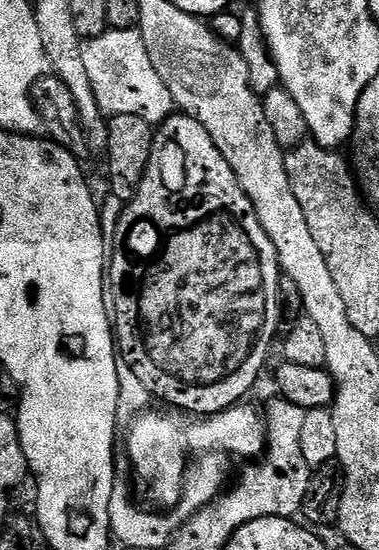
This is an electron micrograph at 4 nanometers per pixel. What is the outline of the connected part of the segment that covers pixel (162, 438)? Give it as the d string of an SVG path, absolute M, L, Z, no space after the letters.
M239 403L232 409L225 409L205 419L191 420L194 421L191 425L181 425L176 418L165 417L155 411L147 411L133 418L128 425L130 434L126 437L124 453L130 459L132 489L137 500L162 511L173 510L182 498L182 483L186 480L190 453L225 453L235 458L257 458L267 444L264 417L259 410L257 413L252 406L246 404Z

